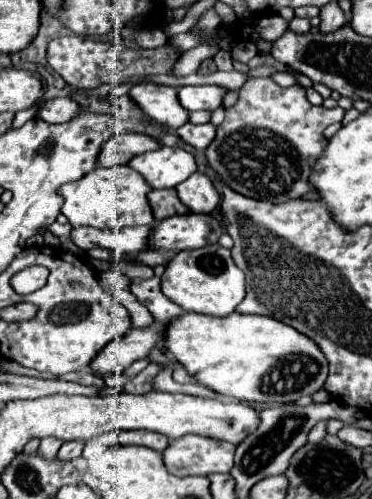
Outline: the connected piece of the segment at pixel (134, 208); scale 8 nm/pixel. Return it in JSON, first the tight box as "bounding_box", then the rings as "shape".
{"bounding_box":[61,165,155,229],"shape":[[[129,165],[107,169],[97,167],[95,171],[81,177],[77,183],[67,183],[61,187],[61,195],[65,199],[61,213],[69,219],[73,227],[87,225],[95,229],[121,229],[133,225],[153,225],[155,219],[147,201],[149,191],[149,183],[137,171],[131,171]]]}

